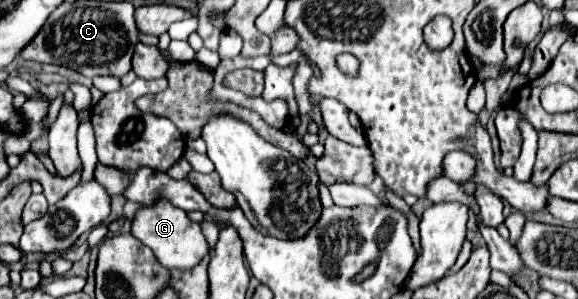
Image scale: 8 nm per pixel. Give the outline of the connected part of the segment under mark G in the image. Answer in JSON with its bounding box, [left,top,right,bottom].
[131,200,209,270]

